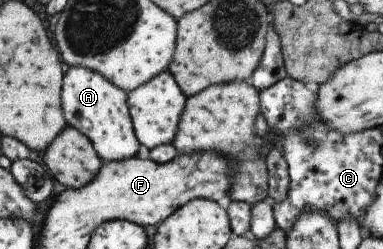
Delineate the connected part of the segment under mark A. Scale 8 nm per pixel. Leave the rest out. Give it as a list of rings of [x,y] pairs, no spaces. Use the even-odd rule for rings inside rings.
[[[83,66],[70,67],[62,77],[60,104],[66,125],[82,133],[103,162],[128,160],[135,156],[140,143],[134,136],[126,104],[126,92],[115,87],[99,73]]]

